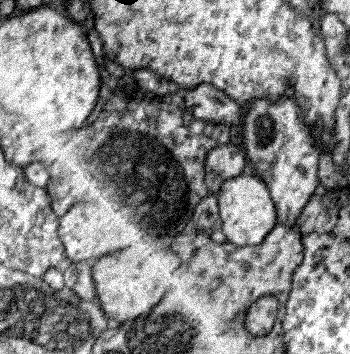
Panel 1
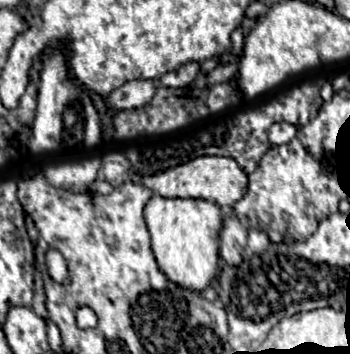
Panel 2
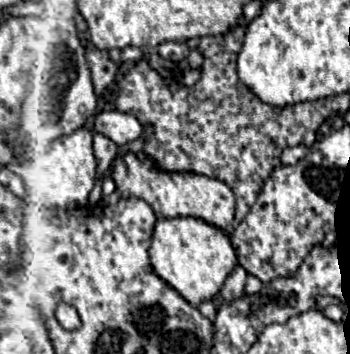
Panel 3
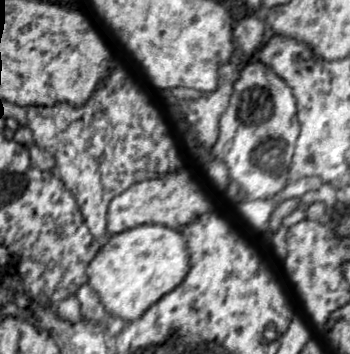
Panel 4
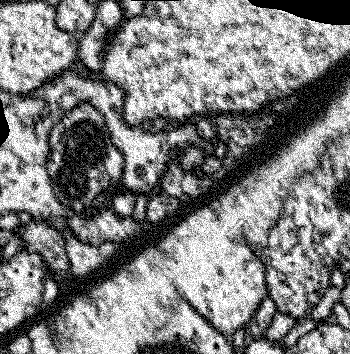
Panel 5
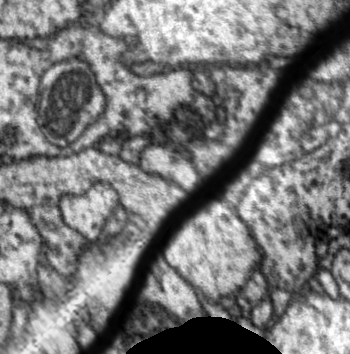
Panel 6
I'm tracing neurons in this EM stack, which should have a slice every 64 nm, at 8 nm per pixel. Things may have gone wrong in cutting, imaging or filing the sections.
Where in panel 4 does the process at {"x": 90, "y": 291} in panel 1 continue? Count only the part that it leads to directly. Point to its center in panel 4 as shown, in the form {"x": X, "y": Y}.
{"x": 90, "y": 308}

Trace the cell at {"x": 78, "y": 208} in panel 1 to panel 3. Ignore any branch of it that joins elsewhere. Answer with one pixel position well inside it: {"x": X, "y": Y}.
{"x": 190, "y": 195}

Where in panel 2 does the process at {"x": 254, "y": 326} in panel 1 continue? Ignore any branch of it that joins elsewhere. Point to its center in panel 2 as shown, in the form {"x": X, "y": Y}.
{"x": 57, "y": 264}

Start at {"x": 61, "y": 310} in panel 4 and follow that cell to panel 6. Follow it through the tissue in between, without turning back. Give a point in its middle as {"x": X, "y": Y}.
{"x": 261, "y": 314}

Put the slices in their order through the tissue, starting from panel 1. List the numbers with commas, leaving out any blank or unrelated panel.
1, 2, 3, 4, 5, 6

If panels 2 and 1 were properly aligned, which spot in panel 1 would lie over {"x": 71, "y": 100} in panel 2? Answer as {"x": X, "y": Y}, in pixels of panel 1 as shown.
{"x": 268, "y": 103}

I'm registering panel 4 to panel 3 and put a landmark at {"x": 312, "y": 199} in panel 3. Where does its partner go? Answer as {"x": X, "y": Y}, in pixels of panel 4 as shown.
{"x": 20, "y": 207}

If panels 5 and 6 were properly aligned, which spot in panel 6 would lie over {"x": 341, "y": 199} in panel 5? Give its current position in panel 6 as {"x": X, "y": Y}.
{"x": 333, "y": 173}

